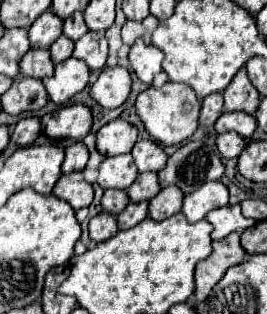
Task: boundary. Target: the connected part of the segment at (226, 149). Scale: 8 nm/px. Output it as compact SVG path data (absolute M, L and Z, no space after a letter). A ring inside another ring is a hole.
M223 132L217 136L215 142L217 142L217 150L223 158L237 158L247 144L237 132Z

